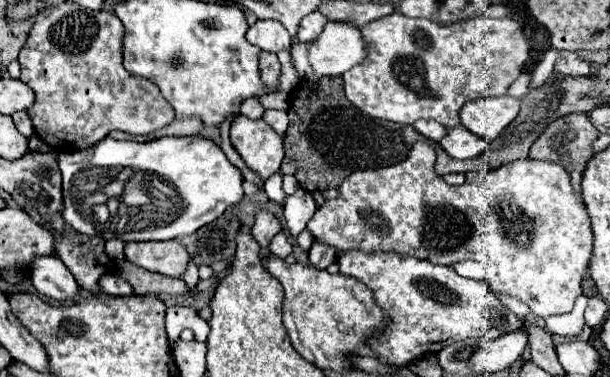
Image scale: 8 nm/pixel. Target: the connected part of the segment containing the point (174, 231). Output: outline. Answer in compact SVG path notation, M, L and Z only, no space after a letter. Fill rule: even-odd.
M193 135L193 137L161 137L161 139L155 139L155 141L147 141L147 143L135 143L135 141L115 141L115 139L111 139L111 137L105 137L105 139L101 139L97 145L89 147L89 149L81 149L81 151L73 151L73 153L59 153L59 167L61 167L61 173L63 173L63 211L61 211L63 221L65 221L67 225L71 225L77 233L83 233L83 235L89 235L89 237L99 235L99 237L101 237L101 239L105 239L105 241L109 241L109 239L121 239L123 243L129 243L129 241L141 243L141 241L167 241L167 239L177 239L177 237L181 237L181 235L191 235L191 233L195 233L199 227L213 223L217 217L221 217L221 213L223 213L227 207L237 205L237 203L239 203L239 201L243 201L243 197L245 197L245 191L243 191L243 175L239 173L239 169L237 169L237 167L233 167L233 165L227 161L225 153L223 153L223 151L221 151L221 149L219 149L213 141L203 139L203 137L199 137L199 135ZM97 205L107 205L107 209L109 209L109 219L107 219L105 223L97 223L97 219L95 219L95 215L93 215L93 209L95 209Z

